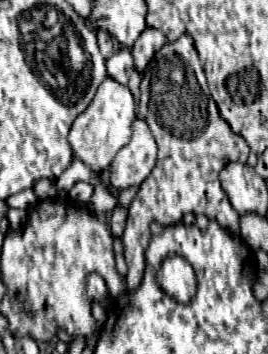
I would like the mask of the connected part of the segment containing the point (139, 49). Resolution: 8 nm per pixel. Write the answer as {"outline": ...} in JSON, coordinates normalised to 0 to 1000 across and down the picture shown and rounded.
{"outline":[[[541,79],[519,102],[519,113],[496,124],[489,153],[504,169],[504,186],[519,203],[534,203],[534,192],[556,181],[556,169],[571,164],[571,153],[623,119],[623,107],[608,102],[608,90],[593,90],[586,79]]]}

